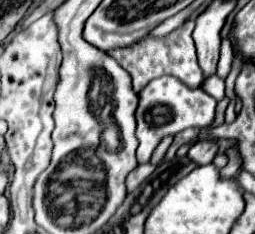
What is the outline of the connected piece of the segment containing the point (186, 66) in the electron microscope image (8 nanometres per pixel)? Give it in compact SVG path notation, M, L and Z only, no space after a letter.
M186 21L182 27L174 29L166 37L150 37L148 35L128 47L110 49L106 53L110 57L114 57L132 75L132 85L134 85L136 93L140 93L140 89L144 89L144 85L148 85L148 81L162 77L162 75L172 75L172 77L184 81L184 85L188 85L190 89L196 89L204 81L204 73L202 73L198 59L196 59L192 29L194 29L194 21Z

